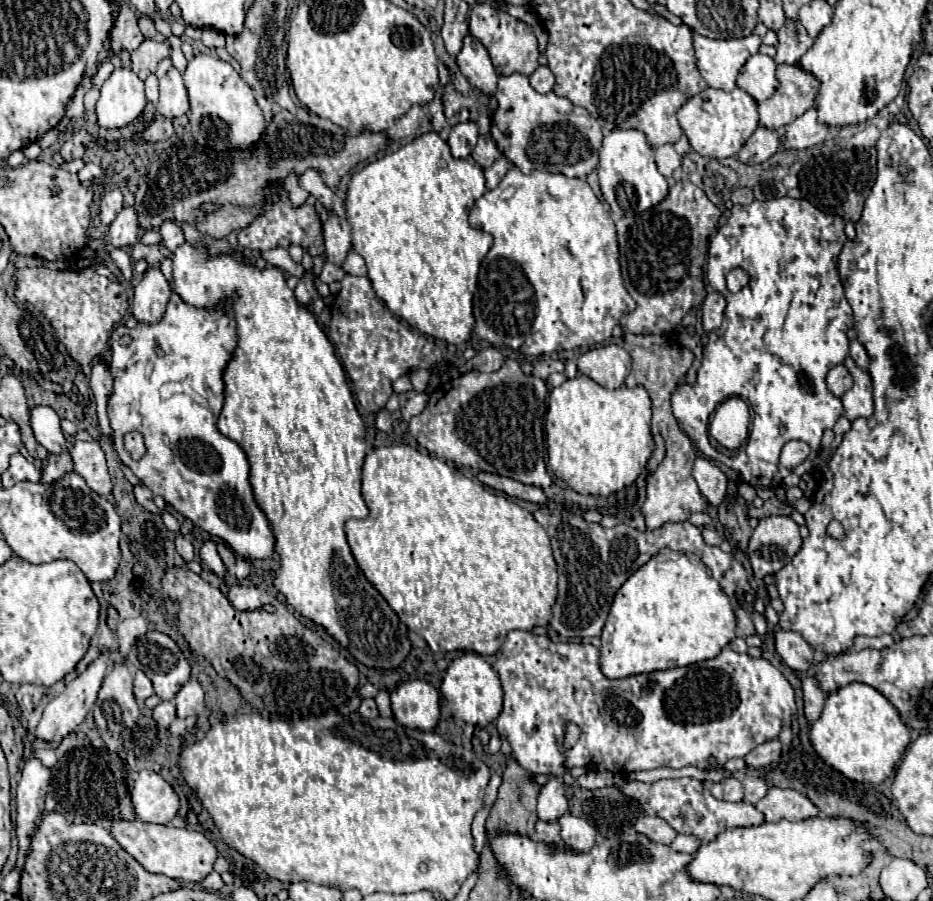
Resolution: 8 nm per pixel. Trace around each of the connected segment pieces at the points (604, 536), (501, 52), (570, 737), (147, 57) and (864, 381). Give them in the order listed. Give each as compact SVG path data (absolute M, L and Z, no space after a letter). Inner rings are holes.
M540 507L534 511L536 521L546 529L554 557L558 563L558 599L554 605L552 615L552 629L556 629L562 637L598 637L606 623L608 611L612 607L614 593L622 587L622 583L630 577L630 571L638 571L652 555L656 555L662 547L668 547L672 551L690 551L698 555L712 571L714 579L720 583L720 587L728 593L728 597L736 597L736 593L742 593L744 601L752 601L748 597L750 585L748 575L734 559L732 553L724 553L720 547L706 545L702 539L702 533L692 523L666 523L656 531L636 531L630 525L616 525L616 527L602 527L600 523L588 523L582 515L574 515L566 509L550 509ZM600 595L602 595L602 609L600 609Z
M480 1L472 7L470 13L470 35L478 37L482 45L488 49L492 65L500 75L512 75L512 73L522 73L522 75L532 75L538 67L538 41L530 25L526 25L520 19L514 19L512 15L504 13L498 5L490 1Z
M574 723L565 724L565 739L563 742L564 748L569 749L573 746L580 736L580 729Z
M142 41L138 49L132 51L132 71L140 77L146 79L150 73L156 71L158 63L162 59L170 57L170 43L158 43L158 41Z
M848 357L844 361L844 365L850 369L852 377L854 377L854 387L850 391L846 391L842 395L842 403L844 403L844 409L846 409L846 417L850 421L858 419L858 417L872 417L874 413L874 403L872 403L872 381L870 381L870 375L860 371L856 367L856 363L852 361L852 357Z

